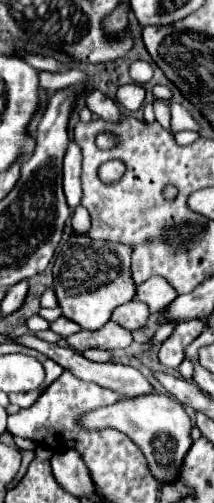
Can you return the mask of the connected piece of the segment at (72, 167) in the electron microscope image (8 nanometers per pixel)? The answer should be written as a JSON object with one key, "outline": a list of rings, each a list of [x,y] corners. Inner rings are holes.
{"outline":[[[70,141],[66,157],[64,157],[64,193],[68,199],[70,209],[76,209],[82,199],[82,185],[80,185],[80,149],[74,141]]]}

